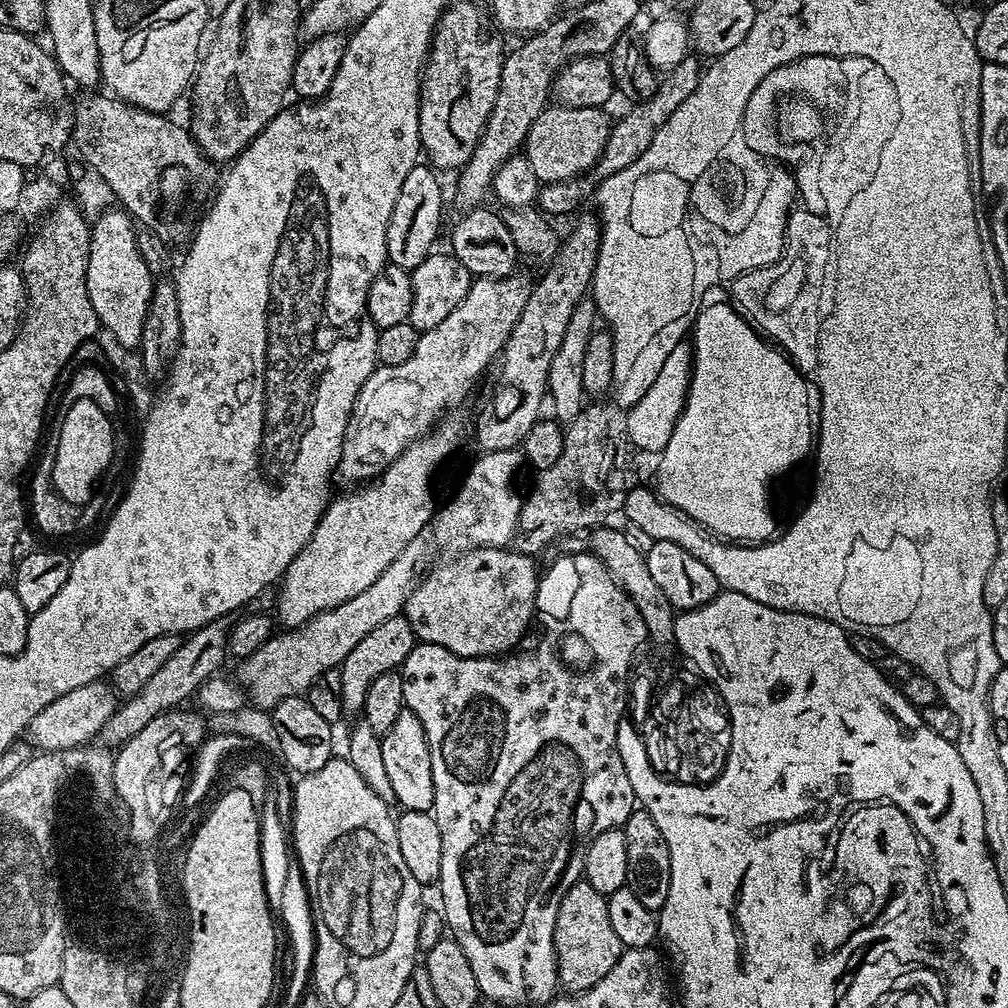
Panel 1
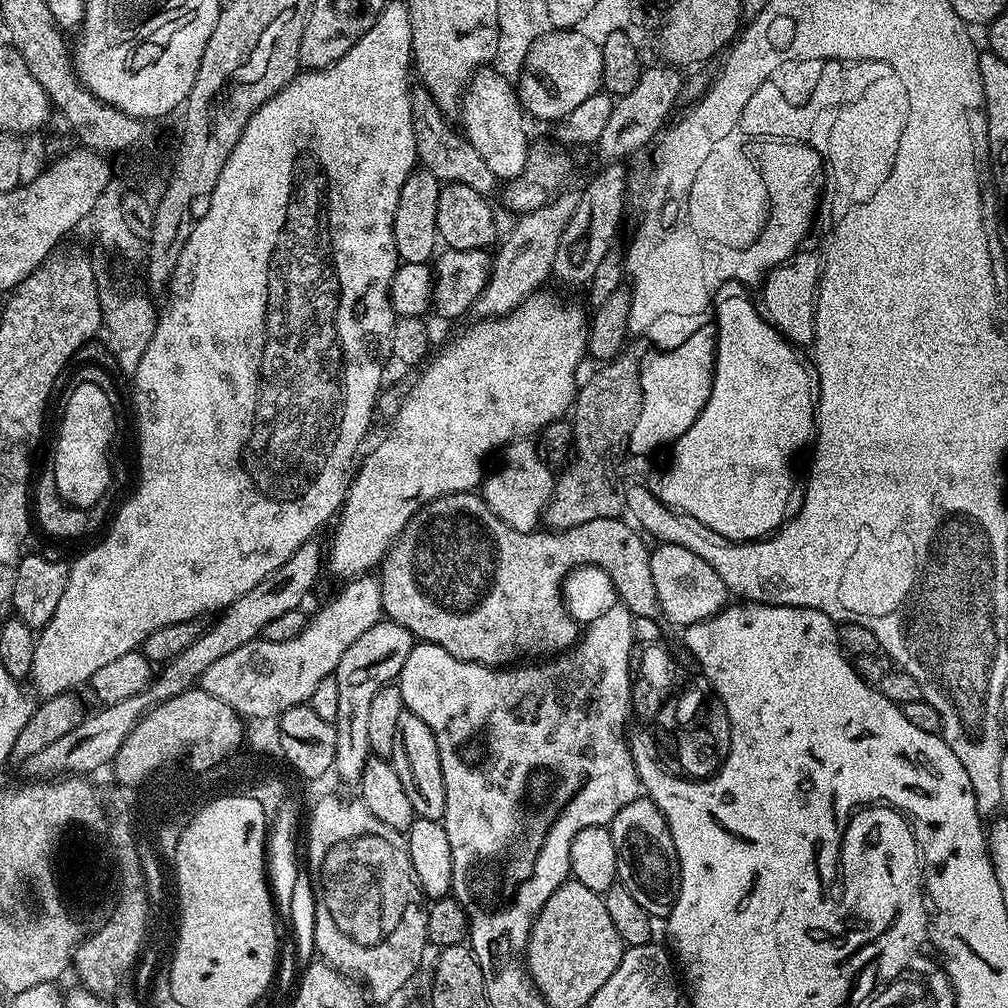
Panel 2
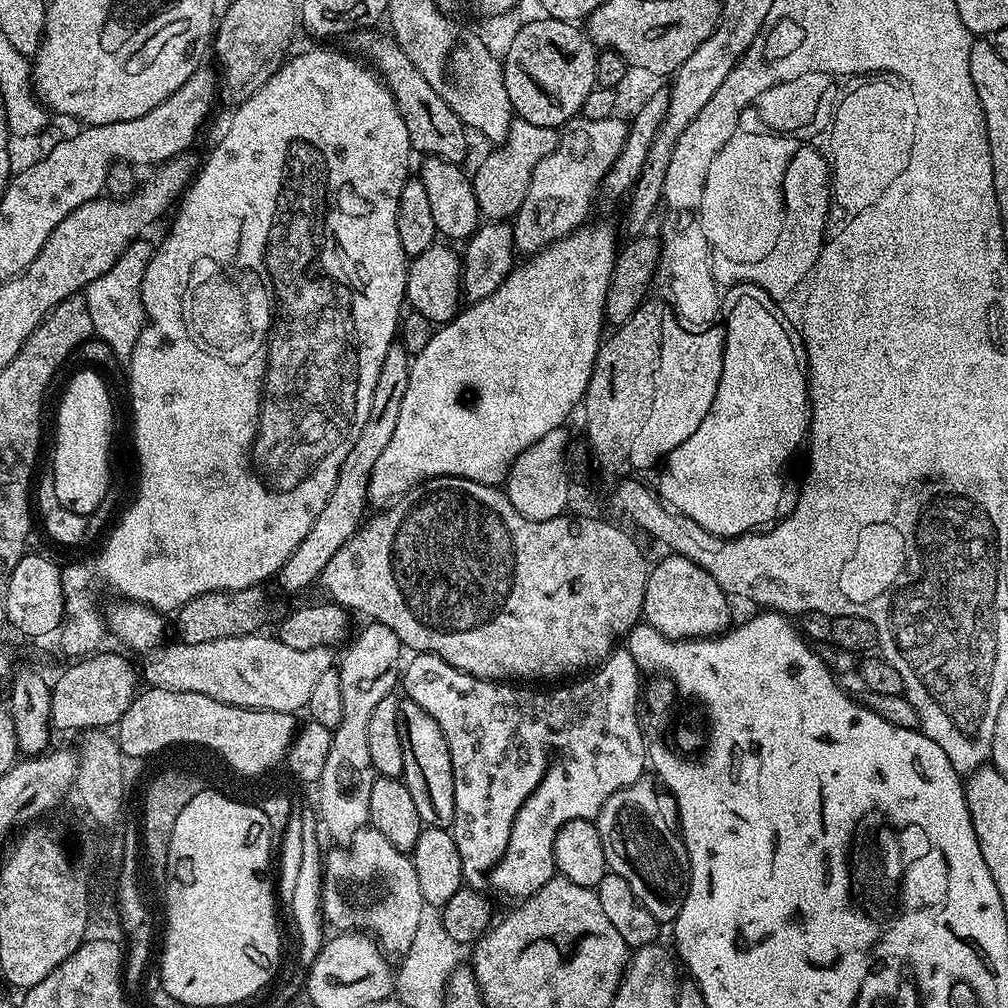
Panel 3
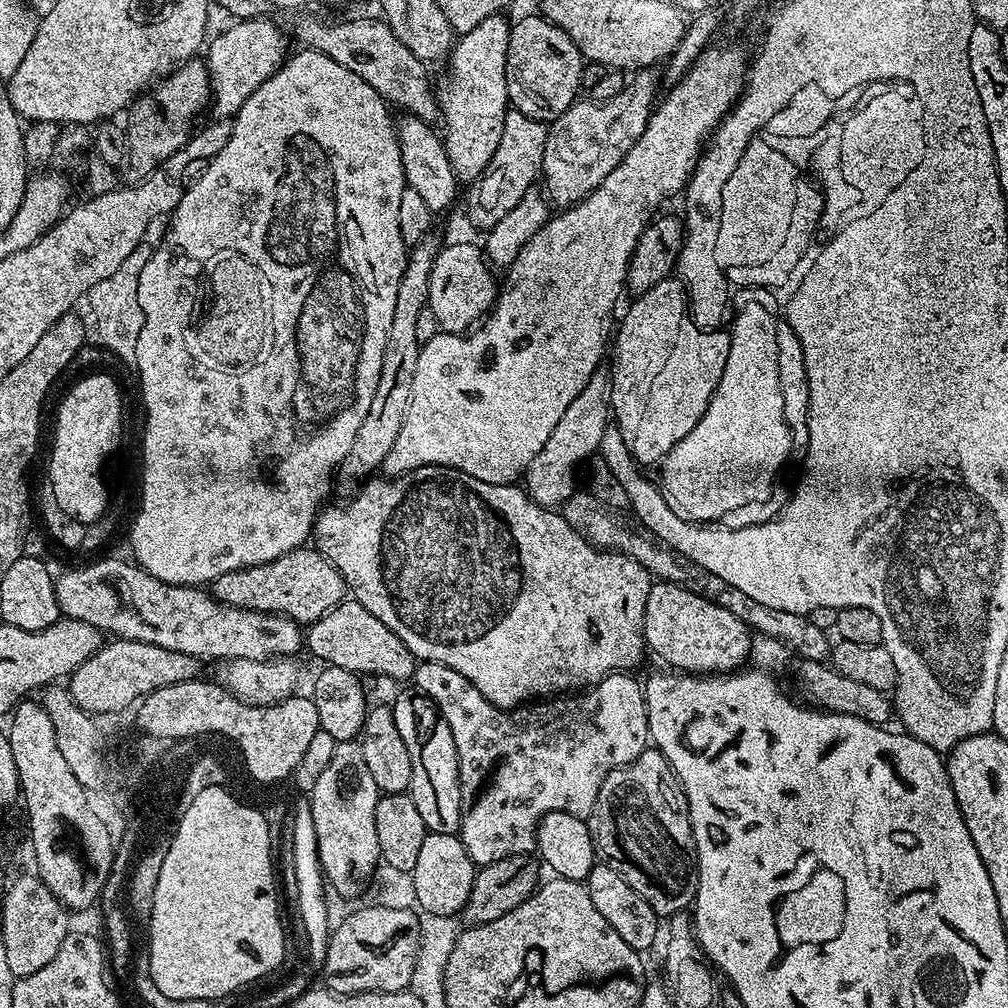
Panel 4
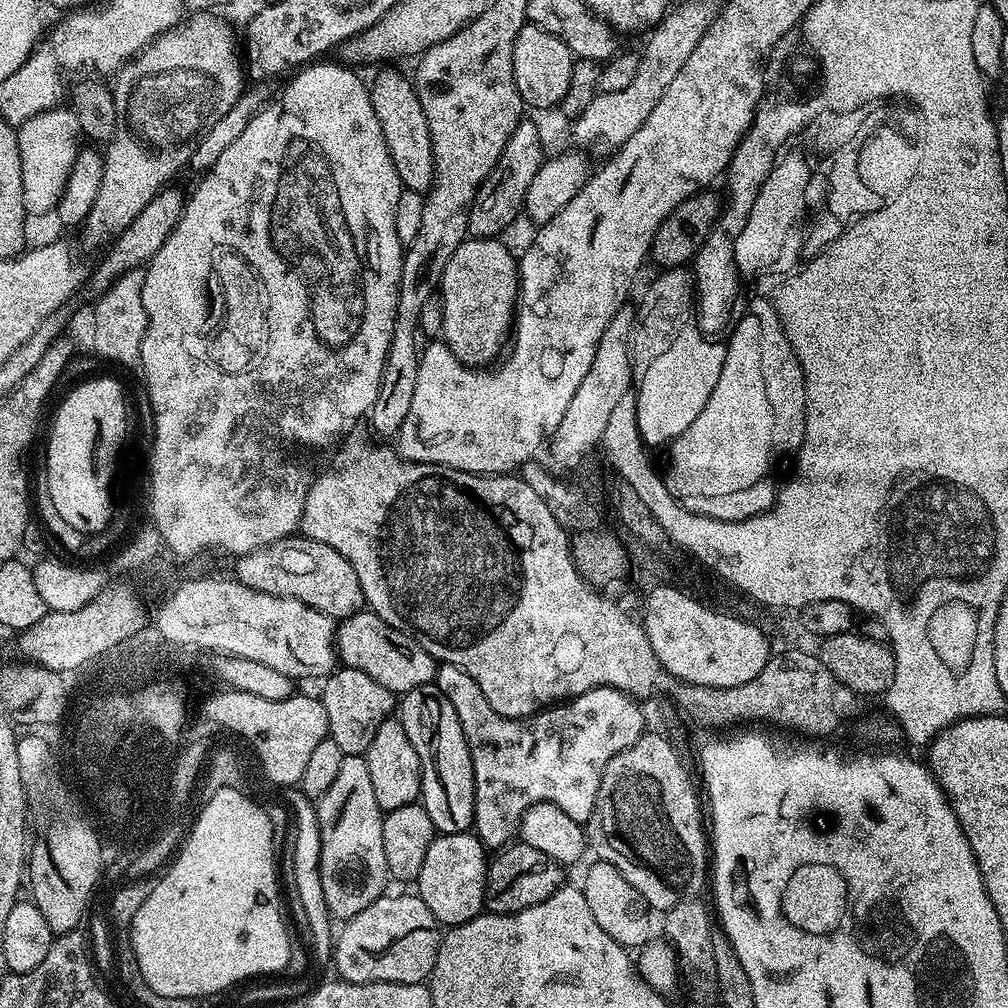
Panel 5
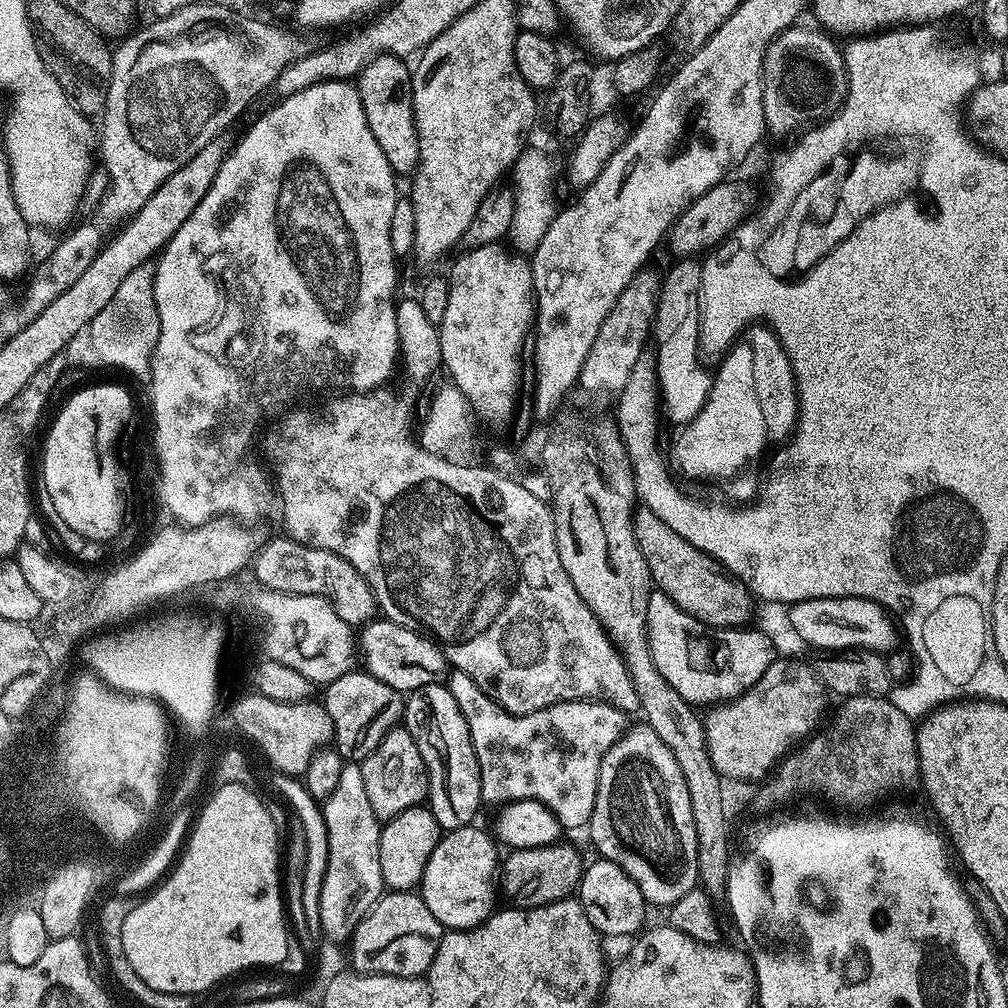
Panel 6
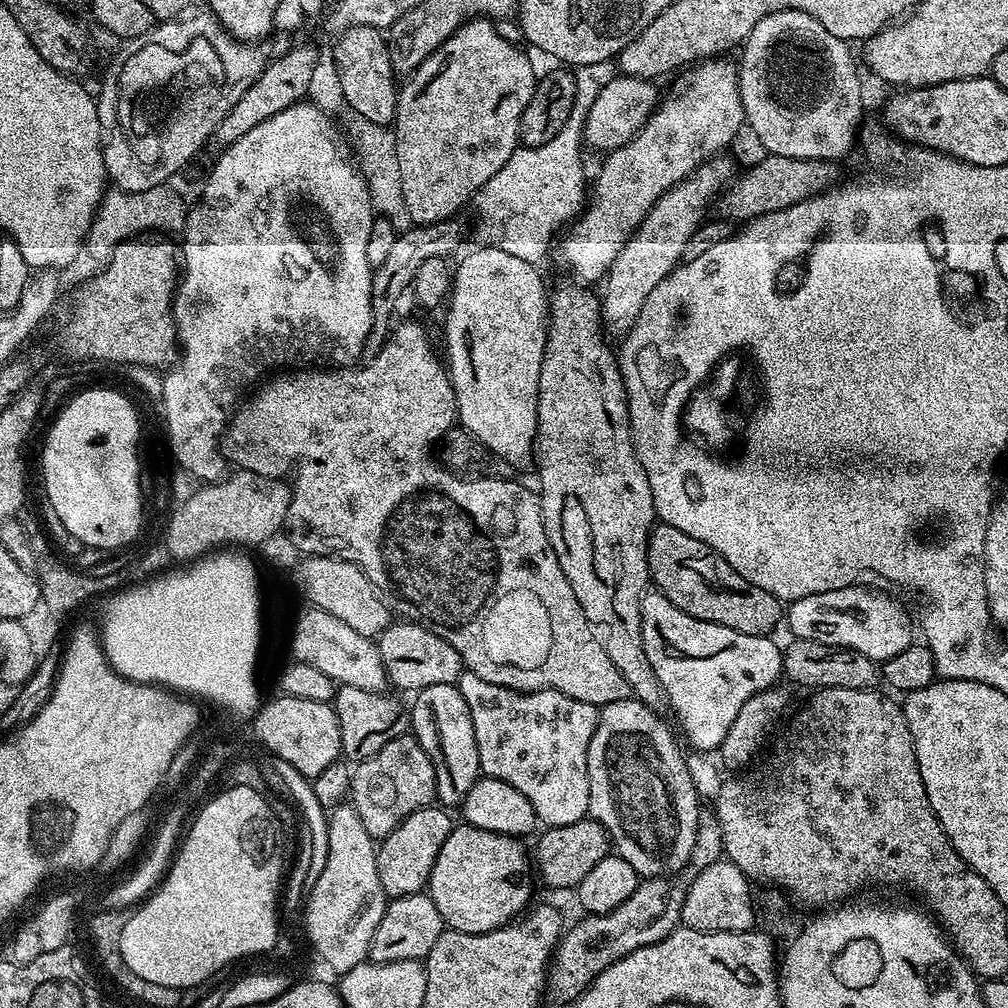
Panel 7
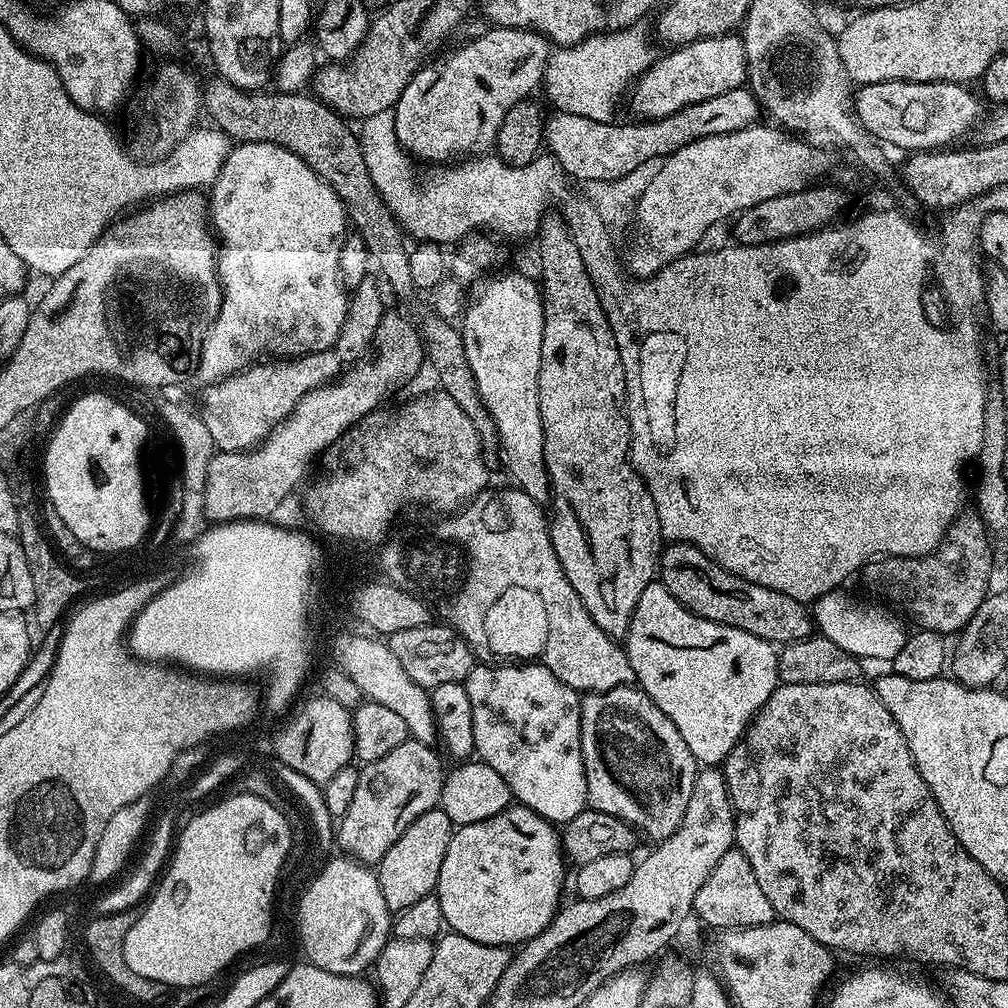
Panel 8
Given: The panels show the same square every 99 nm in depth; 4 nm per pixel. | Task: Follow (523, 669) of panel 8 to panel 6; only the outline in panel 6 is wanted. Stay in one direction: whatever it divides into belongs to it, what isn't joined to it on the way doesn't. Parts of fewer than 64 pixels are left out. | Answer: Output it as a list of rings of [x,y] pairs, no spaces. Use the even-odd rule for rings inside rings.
[[[453,671],[447,677],[446,686],[450,690],[450,694],[454,694],[454,698],[462,710],[462,718],[466,718],[466,726],[470,726],[470,738],[474,746],[474,754],[478,758],[478,770],[482,782],[481,801],[493,800],[496,806],[503,806],[509,800],[537,800],[555,811],[565,829],[583,829],[594,810],[594,798],[598,790],[598,774],[602,758],[606,754],[606,750],[610,750],[612,743],[623,736],[626,731],[625,713],[602,700],[562,700],[558,704],[558,710],[560,710],[560,716],[564,716],[564,728],[562,728],[564,740],[560,740],[556,744],[560,750],[556,754],[556,758],[550,756],[544,760],[544,756],[528,756],[528,758],[520,756],[520,758],[524,758],[524,764],[512,764],[512,742],[514,742],[512,730],[518,728],[518,724],[520,724],[518,716],[510,714],[501,704],[491,700],[465,672]]]

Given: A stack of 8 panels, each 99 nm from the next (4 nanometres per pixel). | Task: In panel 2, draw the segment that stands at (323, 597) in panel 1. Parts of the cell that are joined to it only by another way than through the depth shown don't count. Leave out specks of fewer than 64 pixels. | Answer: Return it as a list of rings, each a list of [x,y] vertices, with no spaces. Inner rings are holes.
[[[549,290],[535,292],[533,296],[527,296],[513,312],[507,316],[494,316],[491,318],[480,318],[465,330],[464,336],[457,338],[453,344],[448,344],[440,353],[433,355],[431,359],[423,365],[420,377],[416,380],[416,385],[408,392],[408,397],[400,404],[400,409],[396,412],[396,421],[392,424],[392,429],[388,432],[388,437],[365,458],[364,462],[355,469],[351,477],[348,493],[344,499],[344,506],[338,513],[335,521],[336,529],[332,532],[332,545],[326,548],[326,568],[336,576],[343,578],[355,578],[371,573],[373,569],[383,560],[384,555],[390,550],[390,546],[402,534],[402,530],[412,521],[413,516],[420,511],[424,505],[432,500],[442,498],[446,494],[455,492],[470,492],[481,487],[486,475],[484,468],[484,456],[488,456],[492,451],[503,449],[505,444],[511,444],[517,438],[528,438],[539,433],[548,423],[561,419],[573,407],[573,401],[577,396],[578,379],[576,371],[580,368],[580,359],[585,359],[588,351],[588,322],[589,317],[584,316],[584,312],[576,304],[563,304],[554,293]]]

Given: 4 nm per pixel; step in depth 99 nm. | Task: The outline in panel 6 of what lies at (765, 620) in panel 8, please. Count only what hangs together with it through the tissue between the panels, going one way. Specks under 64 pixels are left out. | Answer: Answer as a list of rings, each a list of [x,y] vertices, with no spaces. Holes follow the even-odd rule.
[[[637,507],[632,518],[634,538],[646,558],[653,585],[675,602],[686,614],[709,628],[744,628],[752,616],[752,591],[729,574],[714,557],[698,550],[682,534],[674,534],[658,514],[649,508]]]

